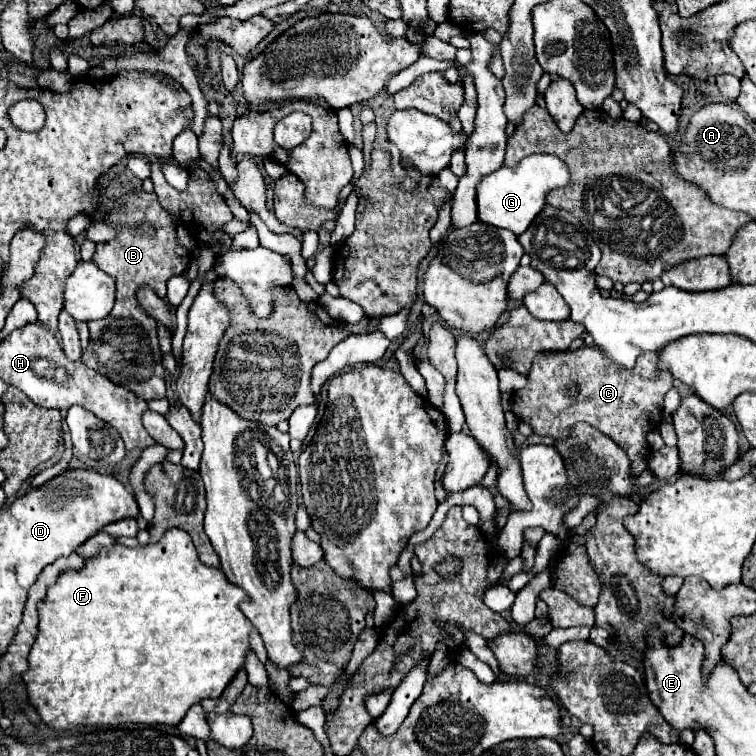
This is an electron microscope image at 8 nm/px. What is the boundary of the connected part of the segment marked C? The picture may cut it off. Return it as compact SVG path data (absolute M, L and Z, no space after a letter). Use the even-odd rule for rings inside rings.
M583 344L575 352L539 354L527 374L525 388L513 394L513 414L527 422L539 436L560 440L569 435L571 424L587 422L617 442L631 462L631 476L639 476L647 468L651 448L647 444L649 430L663 420L663 398L673 388L669 372L657 374L657 352L639 356L633 368L621 368L603 358L601 348ZM569 384L577 384L577 396L569 394Z

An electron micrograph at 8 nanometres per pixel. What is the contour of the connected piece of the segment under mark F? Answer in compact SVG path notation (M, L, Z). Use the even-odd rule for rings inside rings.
M177 528L167 530L157 544L147 544L137 548L115 544L115 548L103 548L101 554L97 558L89 558L81 570L61 572L57 582L47 588L45 598L37 604L39 632L27 658L29 670L21 676L27 686L27 698L31 706L37 710L39 718L55 732L63 732L73 726L118 727L129 722L139 722L152 727L176 726L193 704L205 698L219 698L225 686L231 682L231 676L235 676L235 672L243 666L247 652L251 652L249 632L253 626L239 610L239 604L243 600L247 600L247 594L241 588L229 584L227 578L223 576L223 570L207 568L199 562L191 536L187 536L187 532L183 530Z

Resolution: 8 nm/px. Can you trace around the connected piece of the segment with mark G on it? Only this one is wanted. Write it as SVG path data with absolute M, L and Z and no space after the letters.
M533 154L521 160L515 168L499 168L493 174L483 176L475 190L477 190L477 218L483 224L495 228L507 228L515 236L525 232L525 228L533 222L533 218L545 206L545 194L553 188L565 186L569 180L567 166L561 164L557 156L551 154Z

